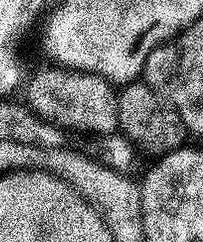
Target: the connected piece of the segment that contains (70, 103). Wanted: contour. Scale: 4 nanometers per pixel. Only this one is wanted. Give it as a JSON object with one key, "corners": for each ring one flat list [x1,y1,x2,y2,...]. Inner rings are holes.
{"corners":[[52,70,56,71,40,71,29,81,28,99,26,98,27,106,45,123,53,123,65,132,81,131,84,135,97,137,113,134,117,130,117,92,113,84,100,75,91,75,89,71]]}

